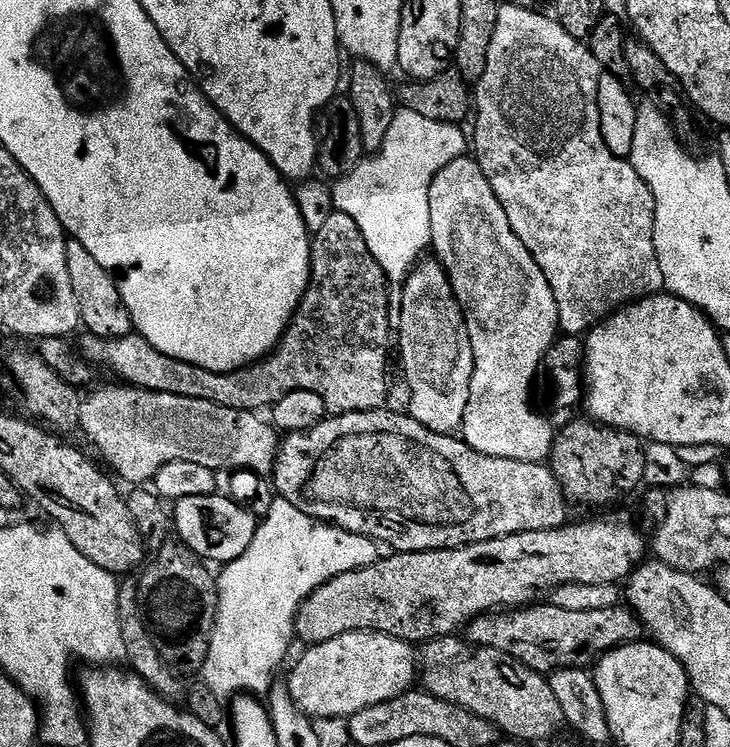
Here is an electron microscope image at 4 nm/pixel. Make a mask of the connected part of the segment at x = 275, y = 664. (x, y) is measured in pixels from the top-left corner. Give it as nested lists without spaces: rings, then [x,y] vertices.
[[[279,498],[273,499],[268,515],[257,523],[256,533],[246,550],[246,554],[242,554],[236,560],[231,560],[231,562],[219,569],[218,591],[220,597],[218,598],[218,610],[216,611],[216,625],[210,638],[210,650],[206,654],[202,683],[210,686],[210,690],[214,690],[214,694],[218,694],[218,698],[225,702],[231,701],[241,694],[251,694],[257,698],[267,697],[268,693],[272,690],[273,684],[277,683],[278,676],[276,676],[276,671],[284,664],[284,651],[291,646],[292,640],[294,644],[296,615],[304,599],[314,590],[318,590],[318,586],[330,582],[336,576],[341,576],[347,572],[353,572],[359,568],[365,568],[366,566],[375,564],[378,559],[376,548],[378,549],[377,541],[373,540],[371,536],[359,536],[353,532],[347,532],[346,530],[337,528],[335,524],[325,524],[323,520],[315,520],[306,514],[302,514],[302,510],[298,510],[298,506],[290,506],[290,502]]]

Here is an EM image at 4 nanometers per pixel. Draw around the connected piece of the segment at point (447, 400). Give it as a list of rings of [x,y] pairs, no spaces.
[[[428,259],[412,269],[408,281],[402,286],[400,312],[398,308],[400,364],[408,383],[406,412],[422,422],[426,430],[452,434],[463,425],[466,402],[470,402],[474,350],[470,346],[464,312],[456,301],[456,291],[452,289],[448,275],[439,260]]]

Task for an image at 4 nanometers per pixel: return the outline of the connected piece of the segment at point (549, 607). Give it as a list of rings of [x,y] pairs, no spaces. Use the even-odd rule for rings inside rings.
[[[550,602],[539,603],[488,612],[474,618],[466,628],[468,643],[502,650],[502,654],[510,654],[510,658],[522,662],[530,670],[551,674],[560,668],[591,669],[606,653],[624,644],[637,643],[645,635],[644,625],[627,606],[606,610],[562,610]]]

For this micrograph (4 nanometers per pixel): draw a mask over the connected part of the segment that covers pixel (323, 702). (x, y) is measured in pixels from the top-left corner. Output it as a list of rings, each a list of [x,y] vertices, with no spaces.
[[[347,632],[330,642],[311,645],[308,652],[292,668],[286,683],[294,702],[313,721],[340,720],[366,710],[366,706],[378,706],[378,702],[390,702],[404,692],[413,691],[418,680],[418,652],[407,640],[388,636],[384,632]]]

